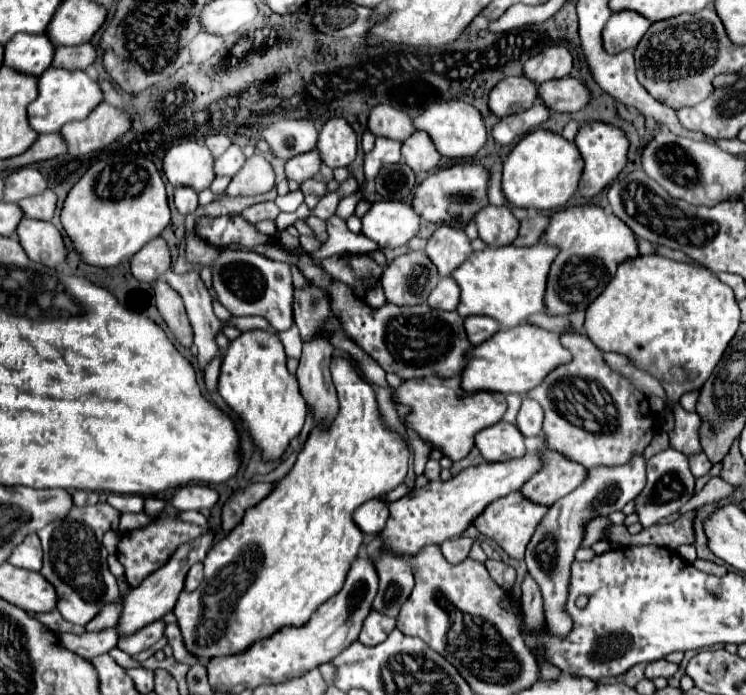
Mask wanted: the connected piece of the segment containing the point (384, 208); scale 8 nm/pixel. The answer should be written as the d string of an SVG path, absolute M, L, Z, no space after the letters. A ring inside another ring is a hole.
M377 201L361 219L363 235L379 247L401 247L419 233L421 217L409 203Z

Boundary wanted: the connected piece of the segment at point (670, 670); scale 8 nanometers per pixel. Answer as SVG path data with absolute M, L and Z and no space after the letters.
M661 659L661 661L653 661L653 663L647 665L645 677L647 677L647 679L655 679L655 677L665 677L665 679L669 679L669 677L675 675L675 671L677 671L677 665L675 665L675 663L669 663L669 661Z

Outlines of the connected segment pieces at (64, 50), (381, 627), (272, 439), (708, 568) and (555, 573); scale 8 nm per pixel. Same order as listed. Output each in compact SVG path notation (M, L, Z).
M83 43L77 47L57 47L53 67L63 67L71 71L87 69L89 65L93 65L95 59L97 59L97 51L91 43Z
M371 611L363 623L363 629L359 633L359 641L363 645L369 645L369 647L379 645L387 639L387 635L391 633L393 627L395 627L395 621L391 621L389 617L383 617L381 613Z
M261 329L243 331L233 339L221 363L219 395L241 417L263 461L281 459L289 441L301 433L307 417L307 405L299 397L299 383L287 371L285 363L287 357L279 337Z
M697 559L693 565L695 565L699 571L707 573L707 575L717 575L717 577L723 577L723 575L727 573L727 569L725 569L723 565L717 565L717 563L713 563L713 561L705 561L705 559Z
M635 453L631 461L625 465L587 469L587 479L567 497L555 501L555 505L549 507L539 527L535 529L525 551L525 563L529 573L535 577L535 581L541 587L547 625L551 633L557 633L557 637L565 637L573 627L569 615L565 613L565 601L567 601L567 585L569 585L569 567L575 559L575 551L579 549L585 537L585 525L595 517L605 517L613 511L621 511L625 505L625 495L629 497L637 495L643 489L643 485L645 485L643 453Z

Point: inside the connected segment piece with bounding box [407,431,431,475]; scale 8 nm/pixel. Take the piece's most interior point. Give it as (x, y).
(422, 449)

